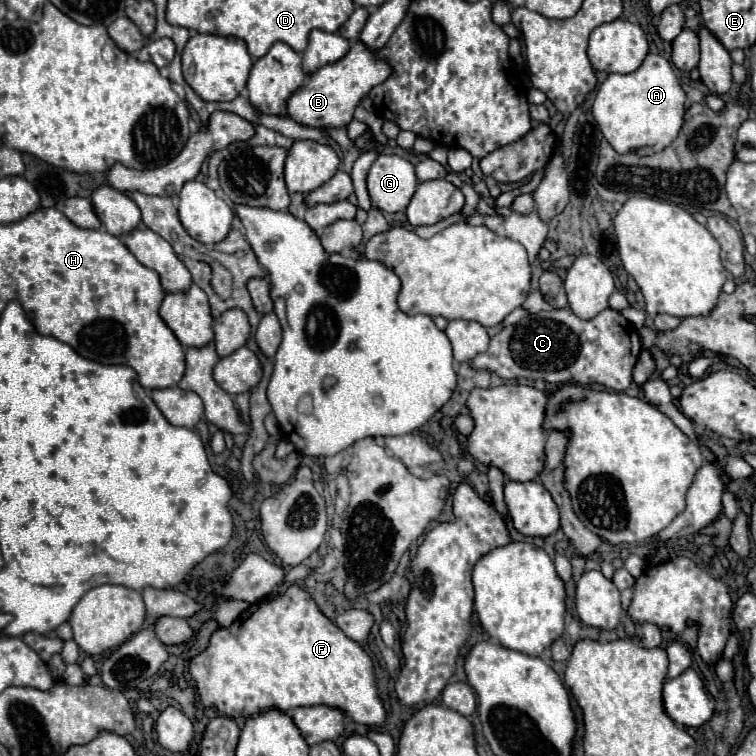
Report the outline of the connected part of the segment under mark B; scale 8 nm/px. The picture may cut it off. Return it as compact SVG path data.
M364 42L352 44L350 52L320 70L308 76L306 84L288 100L288 116L302 126L312 128L340 128L352 122L354 110L360 100L378 84L382 84L390 76L390 64L378 56L378 50L368 48Z

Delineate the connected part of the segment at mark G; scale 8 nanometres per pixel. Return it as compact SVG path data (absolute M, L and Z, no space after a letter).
M380 154L368 172L368 194L376 208L396 214L404 210L418 186L414 166L396 154Z

